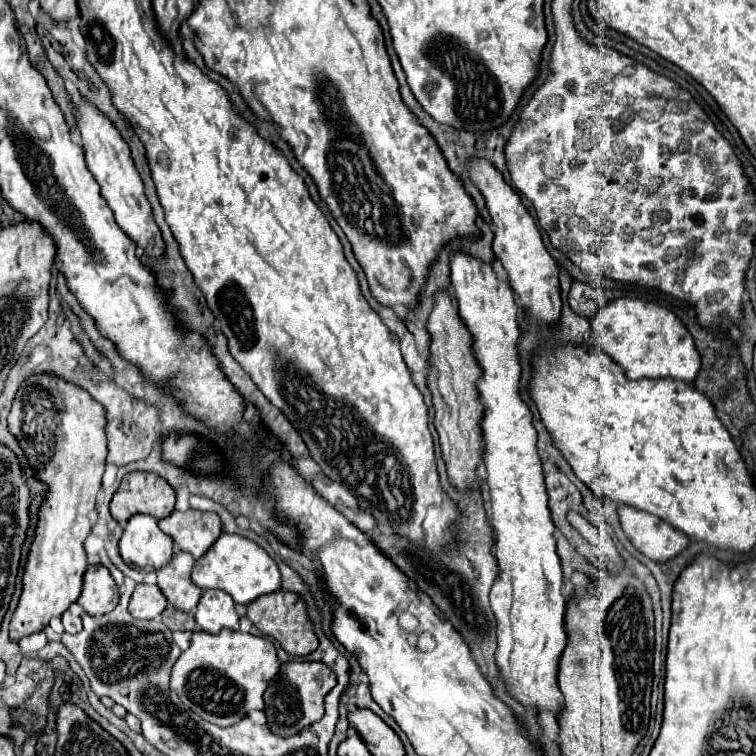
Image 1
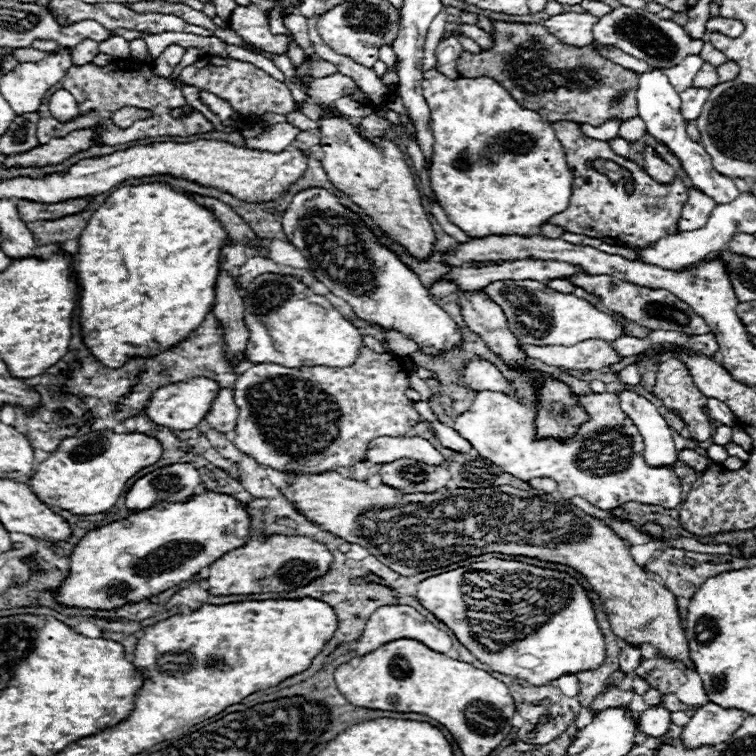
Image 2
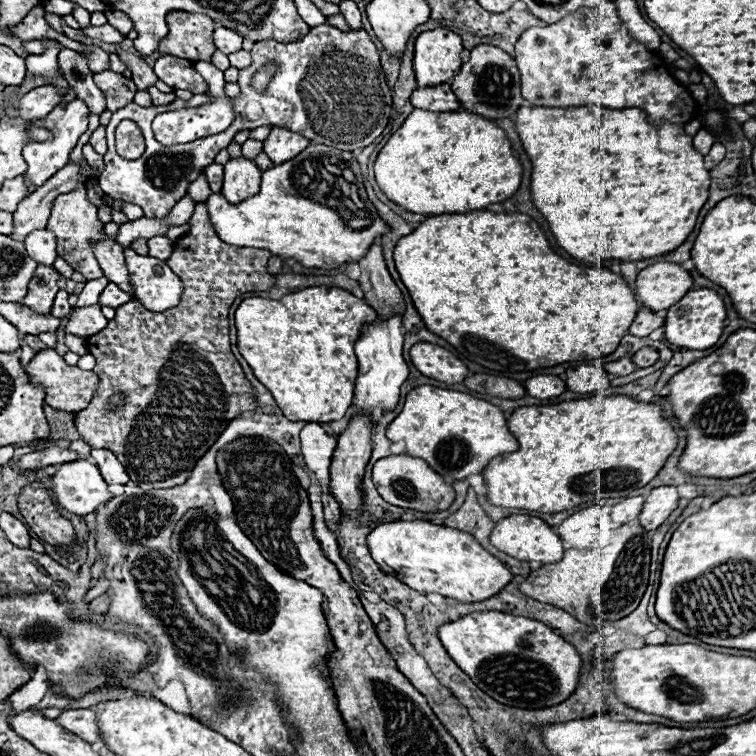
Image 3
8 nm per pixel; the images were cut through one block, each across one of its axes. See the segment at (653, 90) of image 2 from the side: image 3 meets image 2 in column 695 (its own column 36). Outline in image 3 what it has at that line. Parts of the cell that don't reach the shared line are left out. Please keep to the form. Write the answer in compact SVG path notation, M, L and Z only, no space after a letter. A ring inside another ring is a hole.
M72 100L66 106L58 104L46 118L44 118L44 128L48 128L52 132L52 138L46 142L28 142L22 150L24 160L28 162L28 170L24 172L26 180L30 180L34 186L44 184L50 176L54 176L54 172L58 172L60 168L64 168L70 160L70 152L74 150L74 146L78 144L78 138L88 130L88 108L82 100Z

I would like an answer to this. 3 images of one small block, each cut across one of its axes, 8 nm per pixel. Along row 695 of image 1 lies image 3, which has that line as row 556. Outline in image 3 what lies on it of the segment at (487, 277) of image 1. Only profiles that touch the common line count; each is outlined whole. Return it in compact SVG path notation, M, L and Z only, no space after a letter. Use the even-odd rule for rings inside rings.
M508 516L508 518L500 520L494 526L494 530L490 532L490 542L500 552L506 552L508 556L518 558L518 560L526 560L526 562L534 560L534 562L540 562L540 564L552 564L552 562L558 562L564 556L562 540L552 530L552 526L548 526L544 520L532 518L532 516Z

